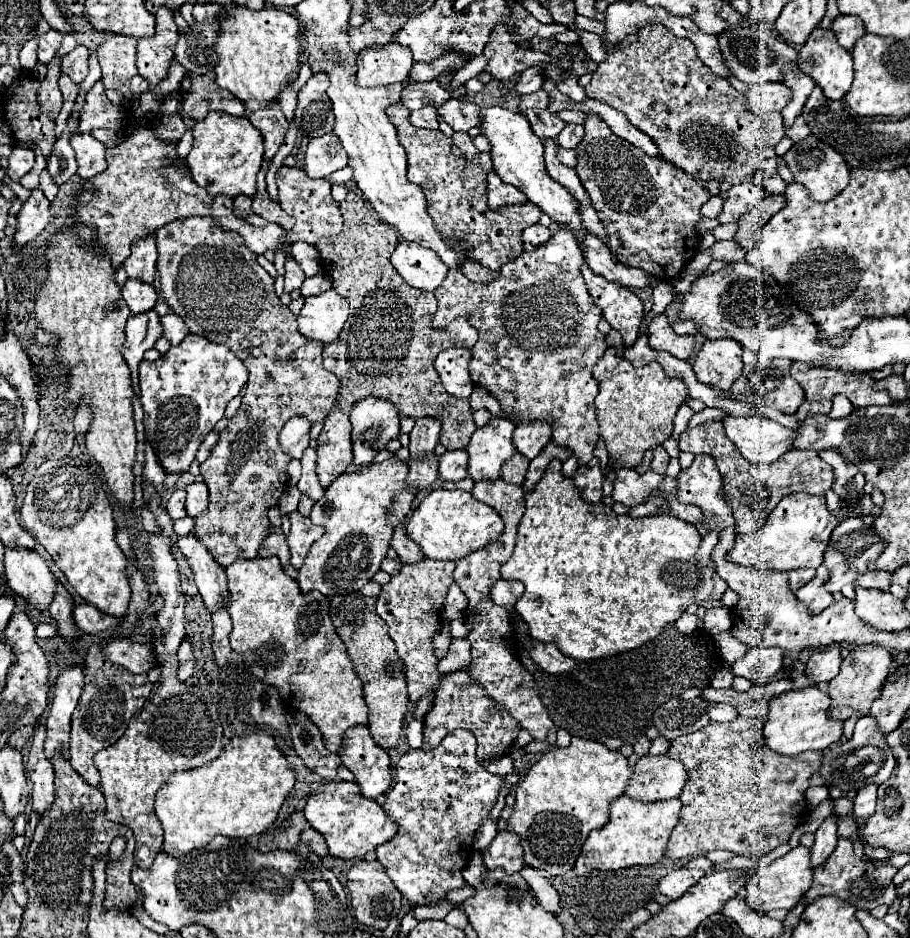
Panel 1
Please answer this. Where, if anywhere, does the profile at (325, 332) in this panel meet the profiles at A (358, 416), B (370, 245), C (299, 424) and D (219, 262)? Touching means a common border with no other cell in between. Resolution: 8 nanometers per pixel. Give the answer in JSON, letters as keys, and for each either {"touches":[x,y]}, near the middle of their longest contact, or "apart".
{"A":"apart","B":{"touches":[348,315]},"C":"apart","D":{"touches":[304,335]}}

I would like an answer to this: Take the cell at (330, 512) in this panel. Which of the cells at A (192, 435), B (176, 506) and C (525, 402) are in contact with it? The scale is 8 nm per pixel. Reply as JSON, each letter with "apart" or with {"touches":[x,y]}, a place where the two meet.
{"A":"apart","B":"apart","C":"apart"}

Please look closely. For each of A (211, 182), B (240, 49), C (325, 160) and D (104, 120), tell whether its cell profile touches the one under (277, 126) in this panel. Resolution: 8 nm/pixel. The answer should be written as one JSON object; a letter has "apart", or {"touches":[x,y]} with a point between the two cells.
{"A":{"touches":[260,134]},"B":{"touches":[264,107]},"C":"apart","D":"apart"}

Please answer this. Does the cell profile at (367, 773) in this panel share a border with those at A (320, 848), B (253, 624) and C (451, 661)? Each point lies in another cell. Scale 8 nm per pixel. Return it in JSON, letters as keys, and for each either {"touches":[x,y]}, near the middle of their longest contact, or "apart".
{"A":"apart","B":{"touches":[347,730]},"C":"apart"}

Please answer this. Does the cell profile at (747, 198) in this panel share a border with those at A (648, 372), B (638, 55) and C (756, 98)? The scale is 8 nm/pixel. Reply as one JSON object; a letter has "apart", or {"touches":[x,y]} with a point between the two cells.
{"A":"apart","B":{"touches":[748,181]},"C":"apart"}

